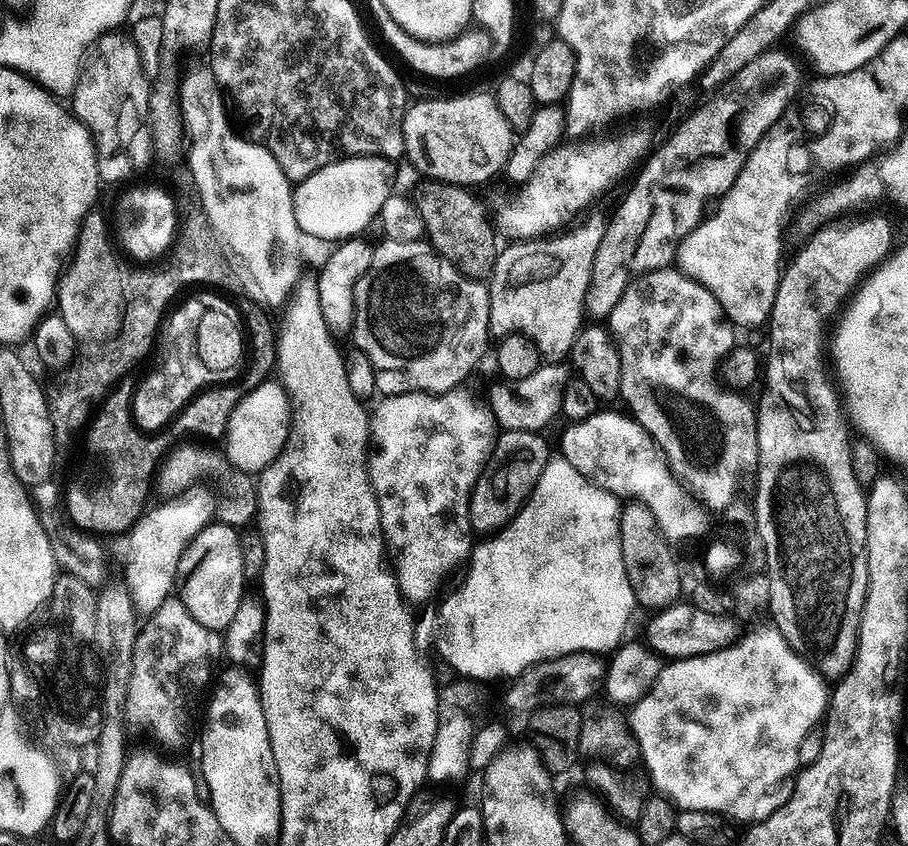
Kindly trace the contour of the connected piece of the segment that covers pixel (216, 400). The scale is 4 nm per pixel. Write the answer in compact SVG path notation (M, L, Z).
M248 299L239 301L239 319L246 333L246 344L250 349L250 359L247 361L244 372L244 386L240 384L225 383L223 386L209 386L185 406L180 415L171 425L170 431L176 436L205 436L208 440L219 441L228 430L228 423L232 412L238 406L245 392L252 392L263 380L273 375L278 364L278 328L272 325L272 320L267 316L265 305L257 304Z

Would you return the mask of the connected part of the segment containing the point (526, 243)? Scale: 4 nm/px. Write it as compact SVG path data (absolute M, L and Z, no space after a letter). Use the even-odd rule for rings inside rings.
M587 216L579 221L581 224L577 228L572 226L543 236L520 238L517 244L504 244L499 249L491 275L486 280L490 298L488 331L493 337L510 336L515 332L522 334L538 346L541 357L548 362L563 361L571 353L574 338L582 327L580 319L586 316L584 299L590 290L595 258L606 229L605 218Z

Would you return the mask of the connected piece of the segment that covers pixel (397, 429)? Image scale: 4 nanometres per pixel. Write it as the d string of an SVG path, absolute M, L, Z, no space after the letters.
M453 390L439 394L429 392L407 392L402 396L385 396L379 402L380 405L370 412L370 444L371 452L368 459L368 471L372 478L372 489L378 498L378 510L380 511L380 521L384 538L389 549L396 551L394 556L394 571L396 580L400 583L400 590L409 601L428 600L436 590L436 586L443 580L446 572L452 571L459 563L460 565L471 555L474 547L474 533L470 514L468 513L468 503L470 494L480 477L480 471L484 468L484 463L488 461L488 455L492 452L492 445L496 443L498 426L492 419L492 413L488 411L483 403L474 400L465 390Z

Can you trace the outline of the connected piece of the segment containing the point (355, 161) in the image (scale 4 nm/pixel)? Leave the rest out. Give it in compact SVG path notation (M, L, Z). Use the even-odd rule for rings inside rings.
M346 156L299 181L294 188L293 204L303 235L313 241L343 242L359 237L363 228L371 224L373 227L382 210L382 202L394 192L392 168L393 161L380 156Z

